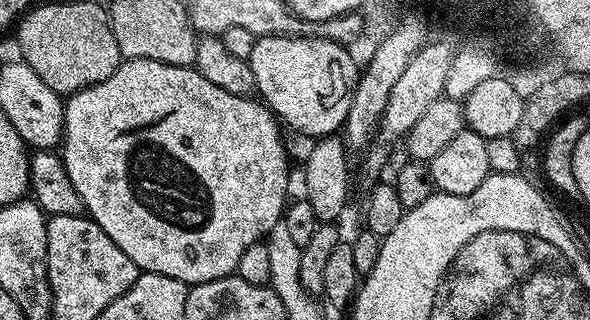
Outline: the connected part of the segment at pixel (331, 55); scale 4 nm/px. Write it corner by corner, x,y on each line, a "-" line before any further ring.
318,35
256,37
249,60
255,93
286,128
288,125
318,139
338,134
346,126
357,84
357,64
344,46

